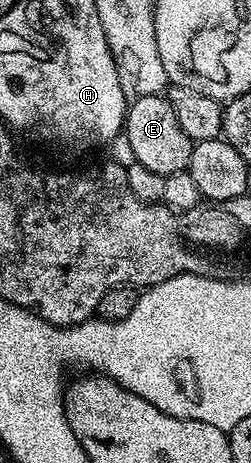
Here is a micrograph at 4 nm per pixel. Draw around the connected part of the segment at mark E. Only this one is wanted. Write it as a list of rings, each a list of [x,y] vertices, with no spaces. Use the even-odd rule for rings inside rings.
[[[164,94],[139,95],[128,104],[123,139],[131,145],[136,163],[151,169],[151,173],[174,175],[186,170],[191,161],[194,142],[183,133],[183,125],[179,125],[179,117],[175,117],[175,109]]]

